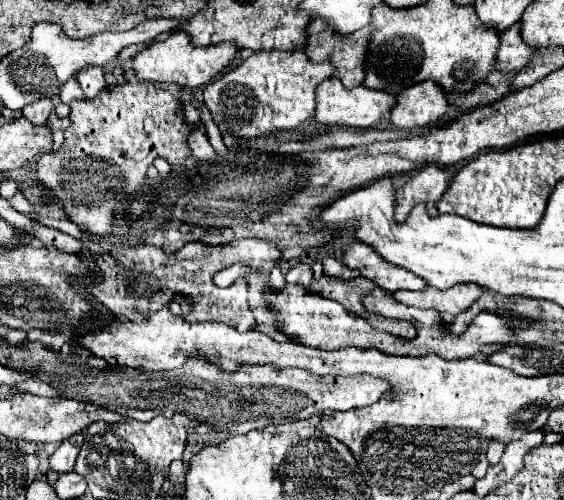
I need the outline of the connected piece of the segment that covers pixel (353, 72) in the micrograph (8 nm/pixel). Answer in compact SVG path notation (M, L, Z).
M315 18L309 28L307 28L307 46L305 46L305 52L309 56L311 62L331 62L333 68L335 68L335 76L343 82L345 88L355 88L355 86L361 86L363 84L363 78L365 78L365 56L367 56L367 50L369 50L369 40L371 40L371 26L365 26L365 28L359 28L357 32L353 34L345 34L341 36L333 24L329 24L329 20L321 20L321 18Z

